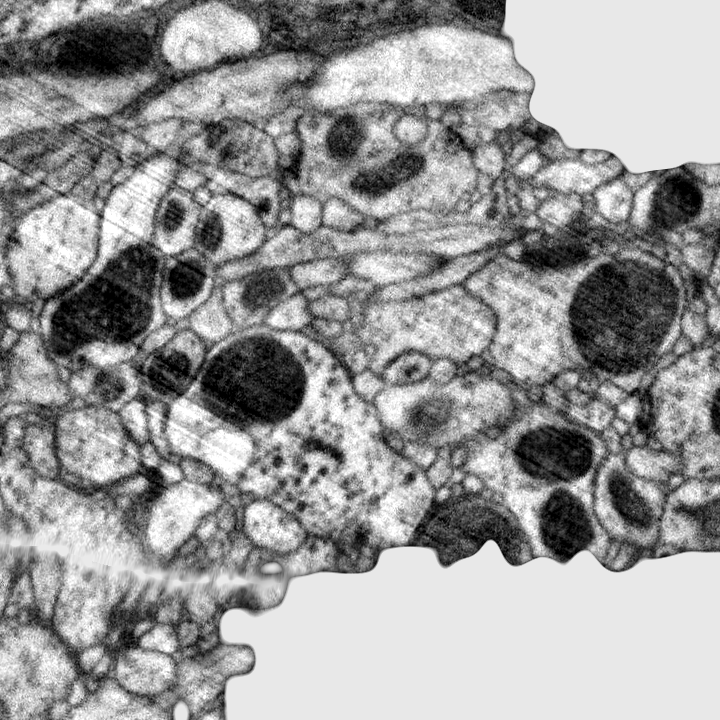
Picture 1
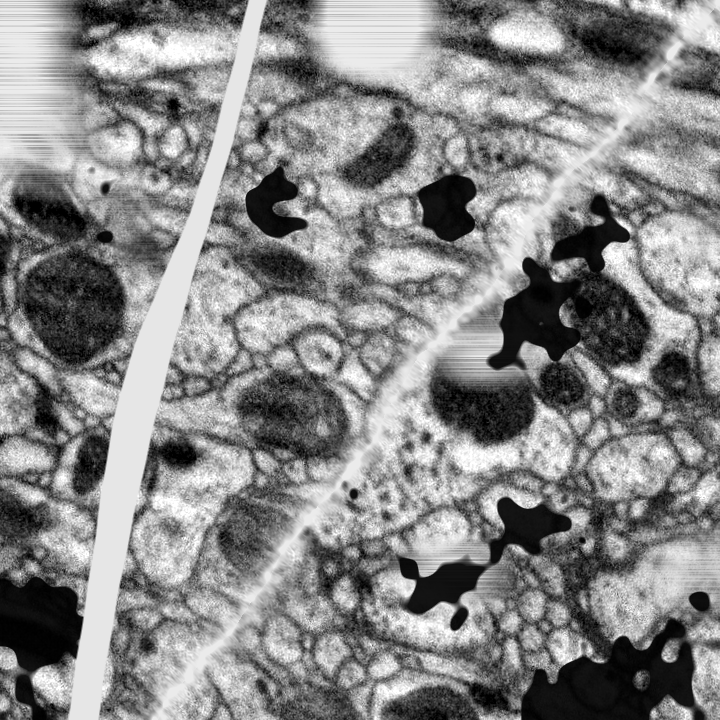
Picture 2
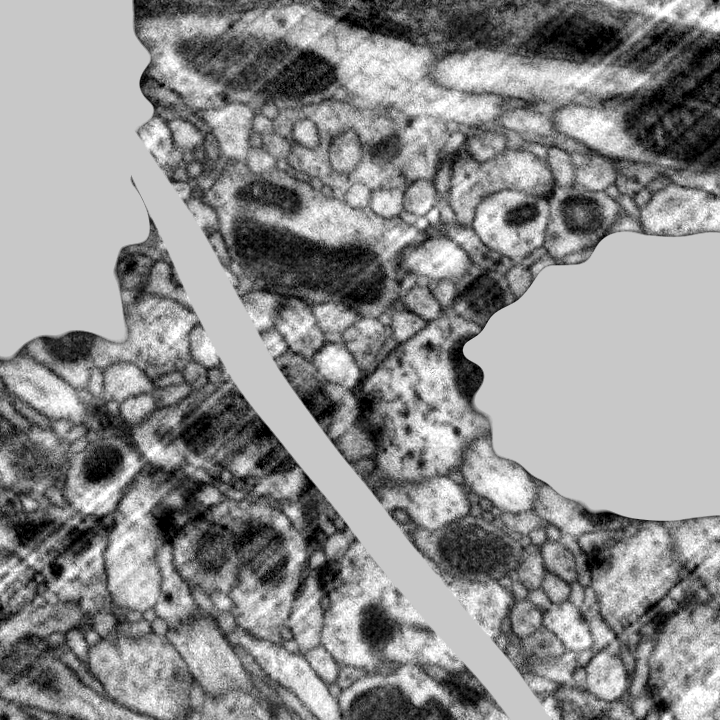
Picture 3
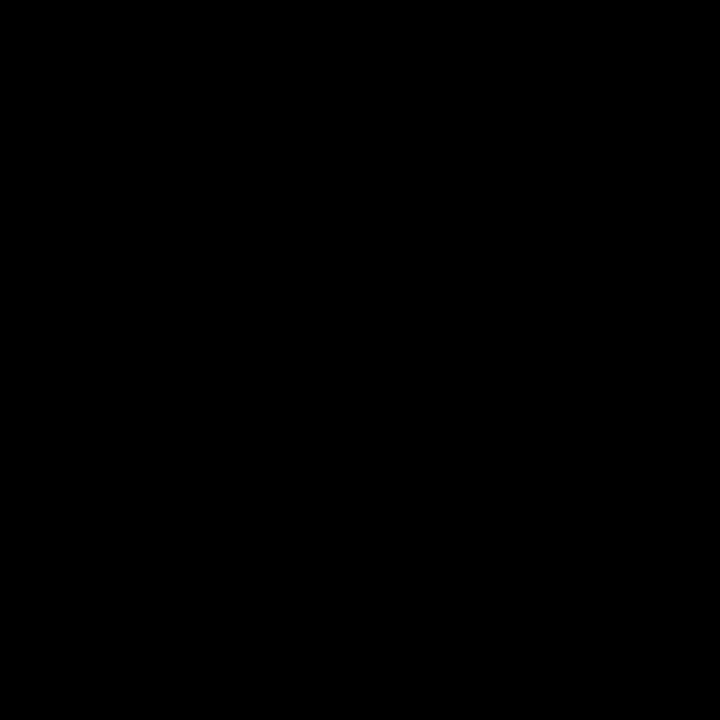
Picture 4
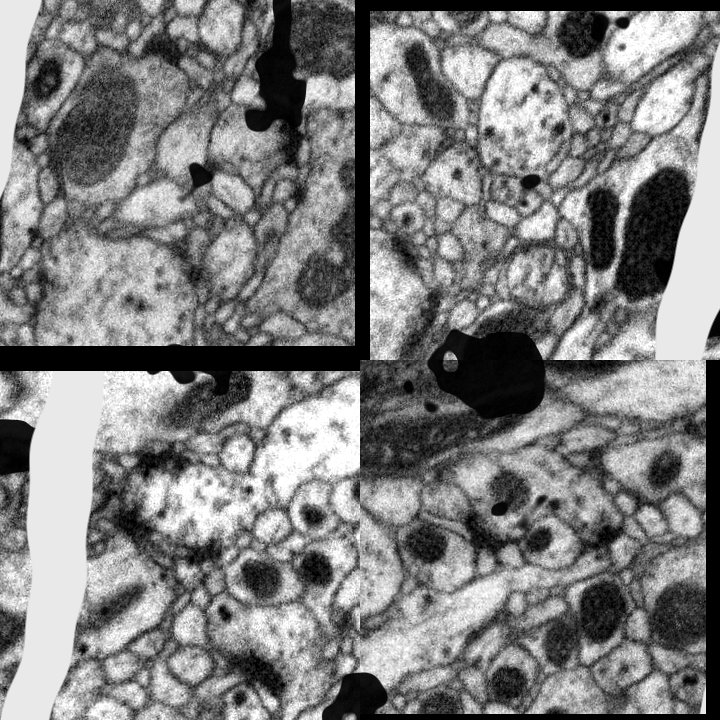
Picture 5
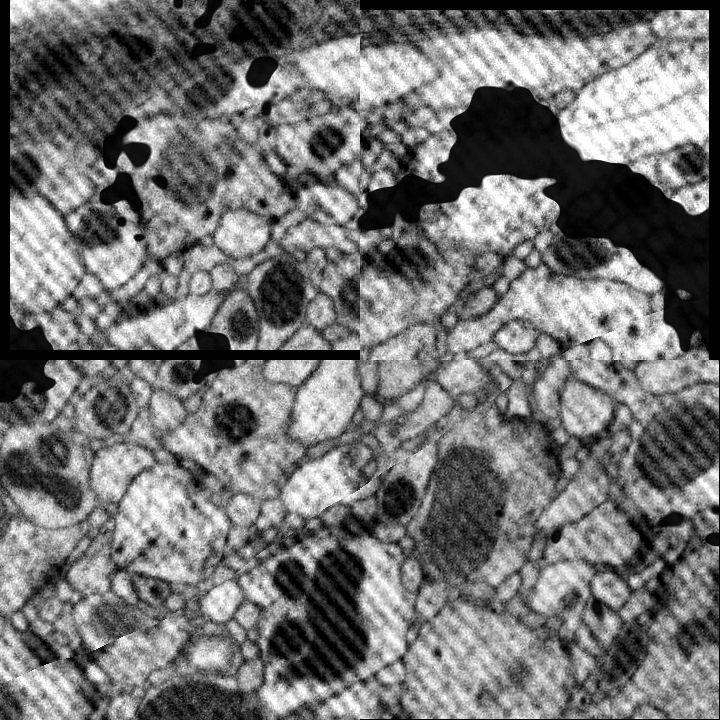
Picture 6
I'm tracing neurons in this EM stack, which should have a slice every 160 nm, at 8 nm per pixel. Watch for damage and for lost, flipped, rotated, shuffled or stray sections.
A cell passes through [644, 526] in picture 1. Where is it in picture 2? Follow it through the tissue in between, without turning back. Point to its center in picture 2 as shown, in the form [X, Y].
[87, 467]

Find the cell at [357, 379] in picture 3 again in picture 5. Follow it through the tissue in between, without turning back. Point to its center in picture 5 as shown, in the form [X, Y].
[104, 713]

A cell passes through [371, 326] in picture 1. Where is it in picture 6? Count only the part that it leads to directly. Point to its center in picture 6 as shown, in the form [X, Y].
[518, 336]

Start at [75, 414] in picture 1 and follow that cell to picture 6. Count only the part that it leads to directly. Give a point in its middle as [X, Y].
[114, 468]

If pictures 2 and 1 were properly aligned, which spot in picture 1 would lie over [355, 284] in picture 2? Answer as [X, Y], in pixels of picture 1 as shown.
[376, 286]

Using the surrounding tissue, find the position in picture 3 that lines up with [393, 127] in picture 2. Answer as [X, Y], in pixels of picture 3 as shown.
[387, 123]

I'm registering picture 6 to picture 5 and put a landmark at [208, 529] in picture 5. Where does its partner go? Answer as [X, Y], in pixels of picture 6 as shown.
[519, 203]

